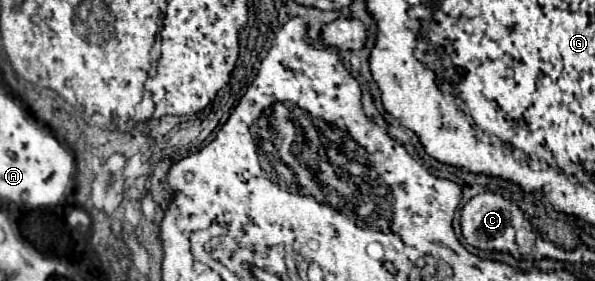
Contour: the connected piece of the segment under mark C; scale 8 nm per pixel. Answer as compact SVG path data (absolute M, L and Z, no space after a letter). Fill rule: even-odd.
M479 194L473 196L459 212L459 224L461 224L461 234L465 242L477 250L497 250L497 252L507 252L517 258L517 246L515 246L515 234L517 230L523 228L523 224L529 224L523 212L509 200L505 200L499 194Z

